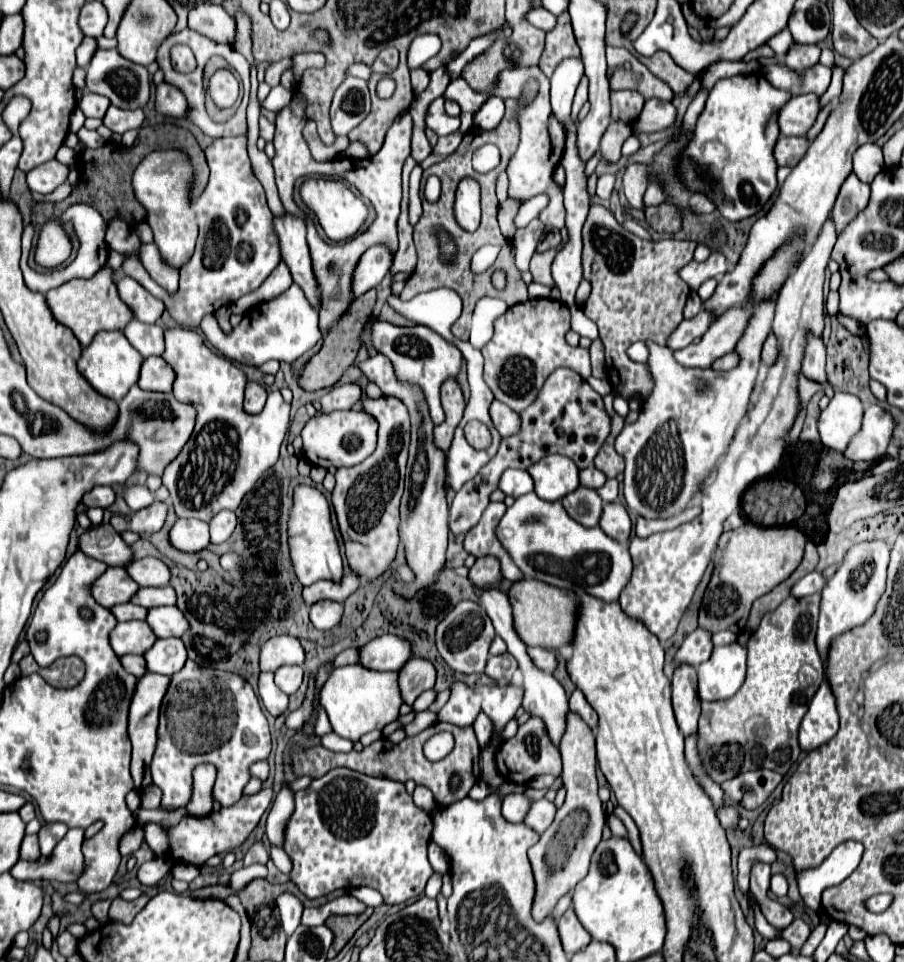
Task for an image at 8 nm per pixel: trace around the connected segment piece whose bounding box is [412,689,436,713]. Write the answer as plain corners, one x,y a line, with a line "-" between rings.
430,689
430,691
424,691
416,701
414,701
414,705
412,705
412,709
418,713
418,711
424,711
424,709
428,709
428,705
434,701
434,697
436,697
436,693

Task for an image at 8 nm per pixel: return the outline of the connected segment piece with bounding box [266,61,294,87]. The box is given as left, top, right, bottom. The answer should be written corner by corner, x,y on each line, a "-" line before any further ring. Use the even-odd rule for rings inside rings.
278,61
278,63
270,63
268,67
266,67
266,83
270,85
270,87
274,87
274,85
278,85
280,83
280,77
282,77
282,73
284,73
284,69
286,67
294,67
294,61

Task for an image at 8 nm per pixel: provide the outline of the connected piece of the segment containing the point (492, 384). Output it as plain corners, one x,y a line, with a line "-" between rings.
528,299
526,303
518,303
510,307
504,315
494,321
494,337
482,347
484,355
484,381
488,383
494,399
502,401
516,413
524,411
538,395
544,379
558,367
570,367
574,371
582,371
582,377
590,377
590,353
582,347
570,347
564,339
570,329
570,311
564,303
554,299

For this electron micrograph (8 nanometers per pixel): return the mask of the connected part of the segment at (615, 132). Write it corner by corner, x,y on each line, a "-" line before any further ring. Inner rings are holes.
612,121
608,125
608,129
604,131
604,135
600,139
600,149
598,149
600,155
602,155
602,161
606,161
606,165
618,163
618,159
622,157
620,147
630,133
632,133
630,125
624,123
624,121

